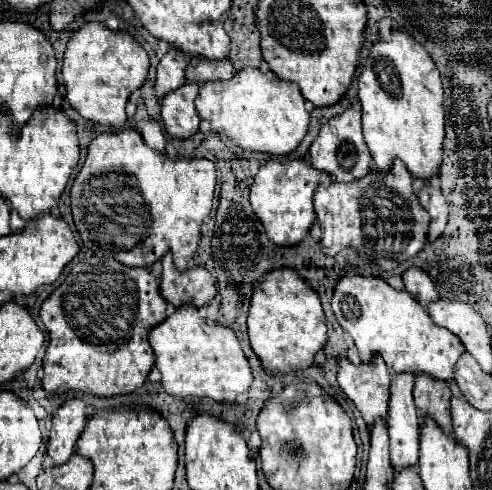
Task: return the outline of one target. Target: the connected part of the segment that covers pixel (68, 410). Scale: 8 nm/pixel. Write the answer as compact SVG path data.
M80 397L66 399L52 417L50 443L46 453L52 457L54 465L62 465L76 451L76 439L86 425L86 403Z

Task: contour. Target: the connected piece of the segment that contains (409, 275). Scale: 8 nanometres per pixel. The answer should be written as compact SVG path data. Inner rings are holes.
M420 267L406 269L402 273L402 281L404 281L406 291L410 291L420 303L428 303L428 301L438 299L438 293L432 285L432 279L424 269L420 269Z

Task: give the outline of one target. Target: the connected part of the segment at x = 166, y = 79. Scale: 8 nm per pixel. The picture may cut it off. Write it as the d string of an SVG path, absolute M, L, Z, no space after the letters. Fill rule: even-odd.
M168 49L160 59L158 73L156 73L156 95L164 97L168 91L180 87L184 79L184 69L188 65L188 57L184 53L176 53L176 49Z

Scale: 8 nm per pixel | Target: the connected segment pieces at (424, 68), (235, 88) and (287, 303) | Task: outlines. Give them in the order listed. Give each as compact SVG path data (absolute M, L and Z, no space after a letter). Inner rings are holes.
M392 31L390 39L378 37L368 51L368 61L360 69L358 87L364 139L374 165L386 171L392 167L392 159L400 157L420 181L438 175L444 141L444 107L440 73L430 53L406 31Z
M244 67L236 71L230 81L208 81L200 85L194 103L200 117L208 119L214 131L228 133L242 149L264 151L270 155L294 151L310 125L310 115L298 85L286 83L272 71L262 71L258 67Z
M274 269L252 287L248 309L248 335L254 353L272 373L306 369L326 345L326 319L318 293L294 269Z

